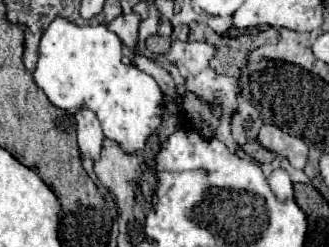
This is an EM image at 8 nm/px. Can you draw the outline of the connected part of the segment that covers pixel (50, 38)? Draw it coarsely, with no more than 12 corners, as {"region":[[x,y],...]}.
{"region":[[55,17],[35,83],[89,107],[133,153],[161,125],[161,91],[107,27]]}

